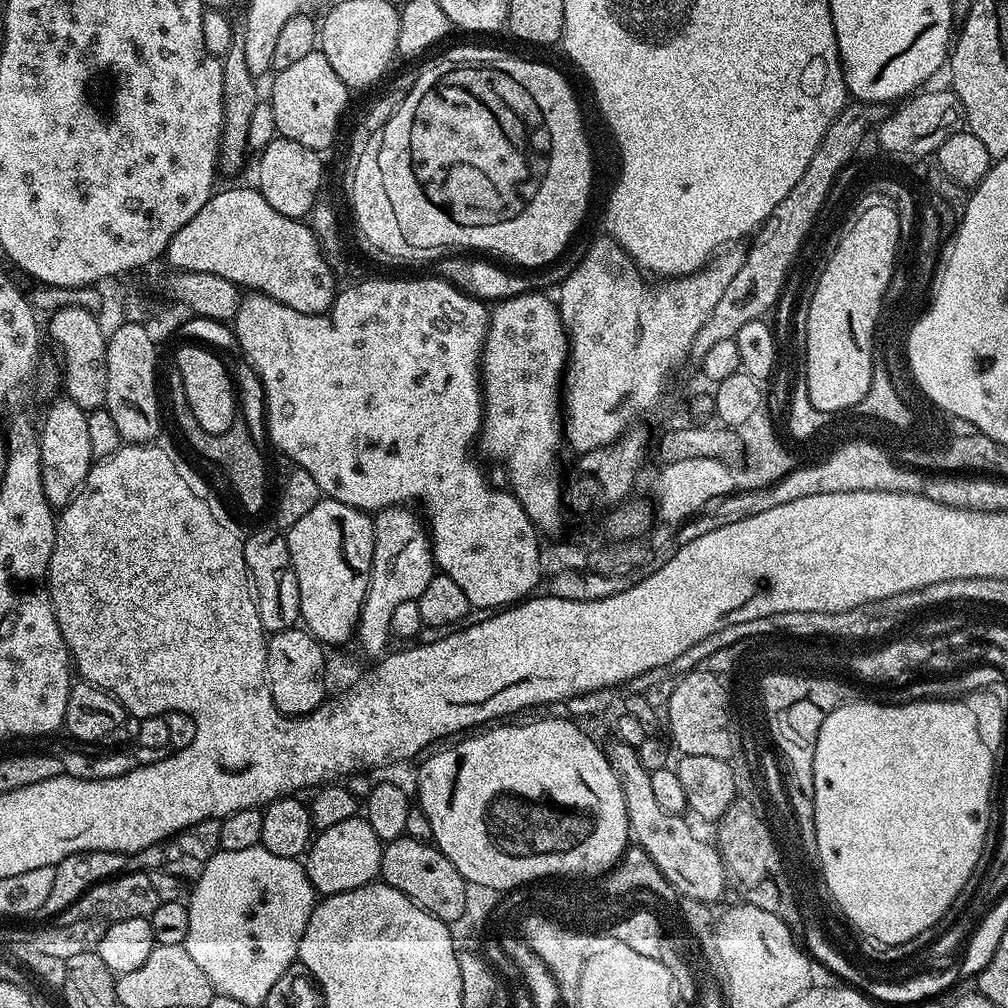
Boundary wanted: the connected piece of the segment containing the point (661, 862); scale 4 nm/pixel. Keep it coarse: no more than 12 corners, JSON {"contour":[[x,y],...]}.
{"contour":[[639,751],[606,755],[626,798],[631,839],[681,897],[724,892],[715,843],[662,810]]}

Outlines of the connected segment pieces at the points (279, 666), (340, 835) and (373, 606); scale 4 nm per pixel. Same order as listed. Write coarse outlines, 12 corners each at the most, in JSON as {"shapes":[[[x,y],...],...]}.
{"shapes":[[[303,627],[268,636],[268,685],[286,716],[324,703],[326,652]],[[357,814],[319,829],[303,865],[333,896],[379,877],[382,841]],[[408,506],[374,516],[372,573],[354,633],[371,658],[390,617],[437,571],[429,529]]]}

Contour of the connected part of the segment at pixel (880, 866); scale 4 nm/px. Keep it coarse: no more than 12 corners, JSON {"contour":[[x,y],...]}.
{"contour":[[845,702],[813,756],[830,894],[877,945],[946,914],[994,780],[954,704]]}

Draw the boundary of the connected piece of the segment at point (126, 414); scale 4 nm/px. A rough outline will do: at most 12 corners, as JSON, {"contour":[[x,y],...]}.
{"contour":[[144,324],[107,337],[104,407],[121,441],[160,432],[156,350]]}

